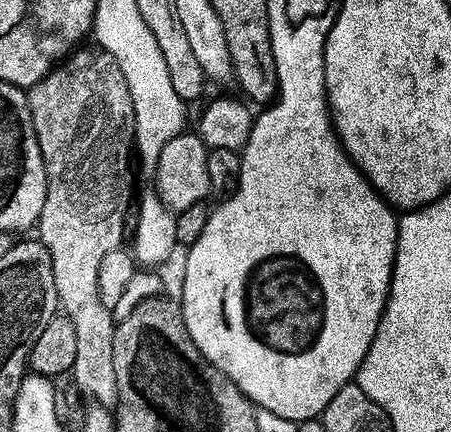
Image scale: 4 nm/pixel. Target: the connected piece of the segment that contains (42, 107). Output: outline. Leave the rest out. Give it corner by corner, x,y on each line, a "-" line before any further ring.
97,45
86,46
71,51
40,82
33,83
26,91
26,100
46,166
46,196
44,209
36,224
36,235
50,254
61,314
70,318
76,329
76,359
72,377
80,390
91,395
89,398
93,402
110,409
118,401
116,361
112,361
116,319
111,308
100,301
100,261
104,261
106,254
112,253
112,249
123,242
122,226
126,223
126,210
130,207
130,155
132,159
135,150
134,113
128,82
112,53
103,51

